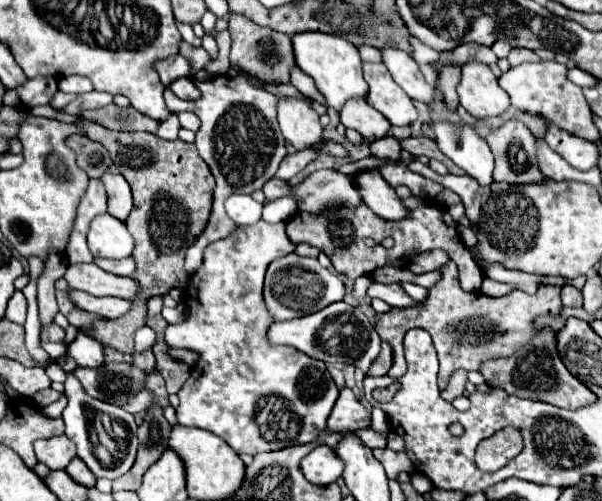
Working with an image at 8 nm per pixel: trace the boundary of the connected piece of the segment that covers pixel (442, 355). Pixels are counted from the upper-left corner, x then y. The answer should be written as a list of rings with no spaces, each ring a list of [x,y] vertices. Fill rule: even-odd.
[[[447,262],[441,266],[443,280],[429,288],[429,296],[419,308],[391,308],[387,313],[377,313],[375,330],[381,340],[389,342],[393,348],[393,366],[389,370],[391,378],[399,378],[407,371],[404,356],[403,336],[411,328],[425,328],[431,338],[433,346],[439,356],[439,388],[445,390],[449,378],[455,370],[477,370],[483,362],[495,358],[513,356],[523,346],[531,344],[533,338],[541,332],[535,328],[535,318],[539,316],[561,316],[561,286],[543,284],[535,294],[525,294],[521,290],[513,290],[505,296],[493,298],[481,292],[467,292],[459,284],[457,264]]]

